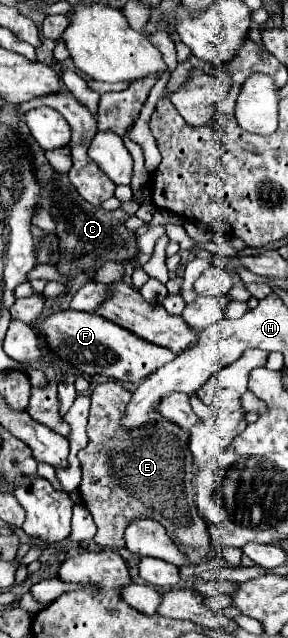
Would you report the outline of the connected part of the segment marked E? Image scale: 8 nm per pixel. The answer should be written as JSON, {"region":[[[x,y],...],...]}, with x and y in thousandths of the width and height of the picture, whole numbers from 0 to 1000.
{"region":[[[406,599],[337,602],[316,618],[316,646],[302,661],[309,696],[295,705],[274,708],[274,721],[288,730],[288,755],[274,762],[274,774],[288,793],[316,803],[323,818],[337,824],[323,850],[392,862],[427,859],[434,824],[462,812],[490,812],[497,806],[497,812],[524,812],[566,821],[587,843],[601,843],[601,850],[628,856],[622,862],[642,868],[656,884],[698,884],[705,878],[719,878],[733,865],[733,850],[726,850],[726,834],[712,831],[712,818],[691,812],[670,787],[670,762],[663,762],[670,718],[656,718],[656,702],[649,702],[656,677],[628,674],[622,668],[601,668],[587,658],[559,658],[545,661],[545,668],[503,668],[503,674],[476,674],[462,687],[448,687],[448,680],[420,680],[406,674],[406,661],[420,661],[420,643],[434,643],[434,630],[455,621],[462,618],[427,611]]]}

